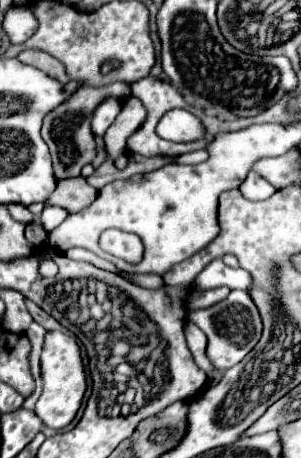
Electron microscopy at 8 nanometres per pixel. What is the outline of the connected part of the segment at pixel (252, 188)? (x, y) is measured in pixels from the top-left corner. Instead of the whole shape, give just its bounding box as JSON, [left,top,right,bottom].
[239,171,275,201]

